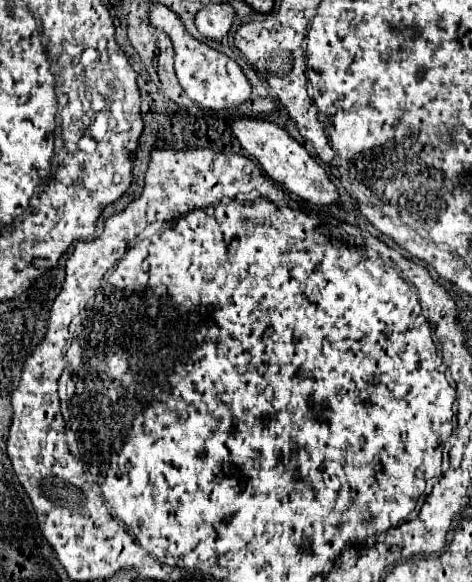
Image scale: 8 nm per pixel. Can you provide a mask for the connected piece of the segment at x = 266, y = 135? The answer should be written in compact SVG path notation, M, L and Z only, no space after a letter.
M239 118L231 122L231 130L237 136L239 144L261 164L265 174L279 182L285 190L301 196L303 200L315 202L315 204L331 204L339 200L339 194L333 186L333 182L327 178L325 170L311 158L311 154L293 140L283 128L279 128L275 122L269 120L257 120L257 118Z

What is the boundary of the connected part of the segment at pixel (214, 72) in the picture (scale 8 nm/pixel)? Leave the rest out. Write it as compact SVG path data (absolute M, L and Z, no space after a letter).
M151 6L151 22L171 36L173 48L175 48L175 72L177 72L177 78L179 78L183 90L187 92L187 96L193 102L201 104L203 108L223 110L229 106L237 106L239 102L249 98L251 86L249 86L243 70L239 68L239 64L235 60L231 60L229 56L225 56L223 52L217 52L217 50L209 48L207 44L189 36L185 32L183 24L179 22L179 18L175 16L175 12L171 12L165 6Z

